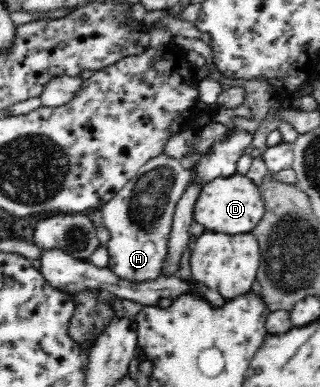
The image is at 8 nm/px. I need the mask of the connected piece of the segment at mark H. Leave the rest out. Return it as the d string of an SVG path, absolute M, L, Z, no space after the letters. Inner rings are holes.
M162 153L141 166L136 178L102 206L102 223L110 235L107 241L107 267L119 279L129 283L145 283L164 274L175 208L194 175L195 169L187 169L183 163Z

